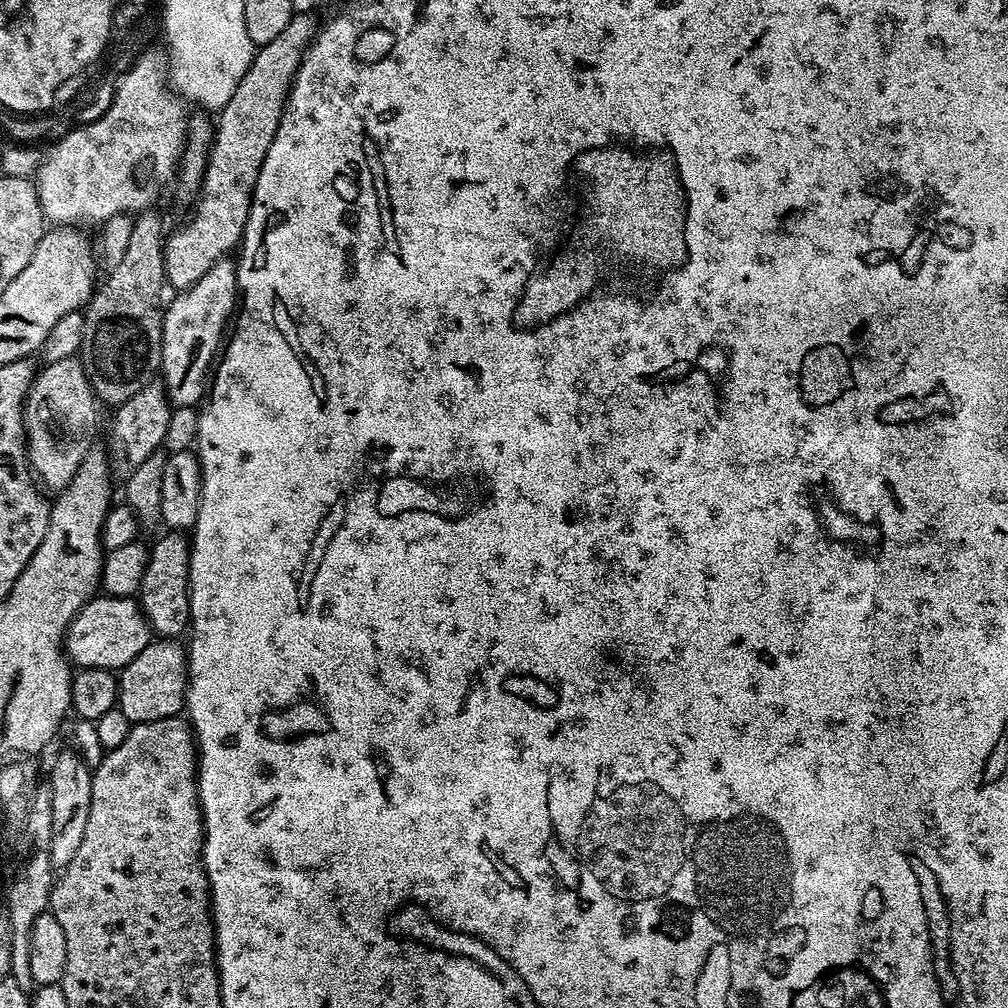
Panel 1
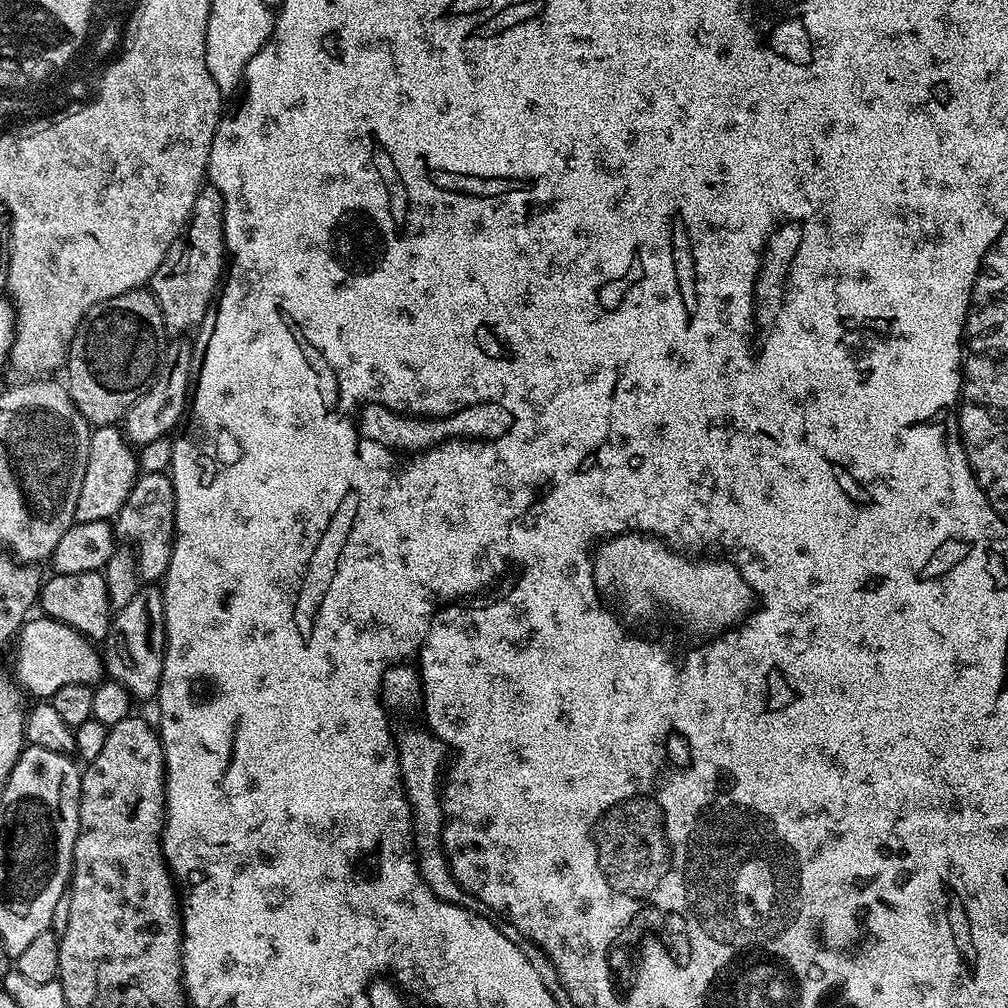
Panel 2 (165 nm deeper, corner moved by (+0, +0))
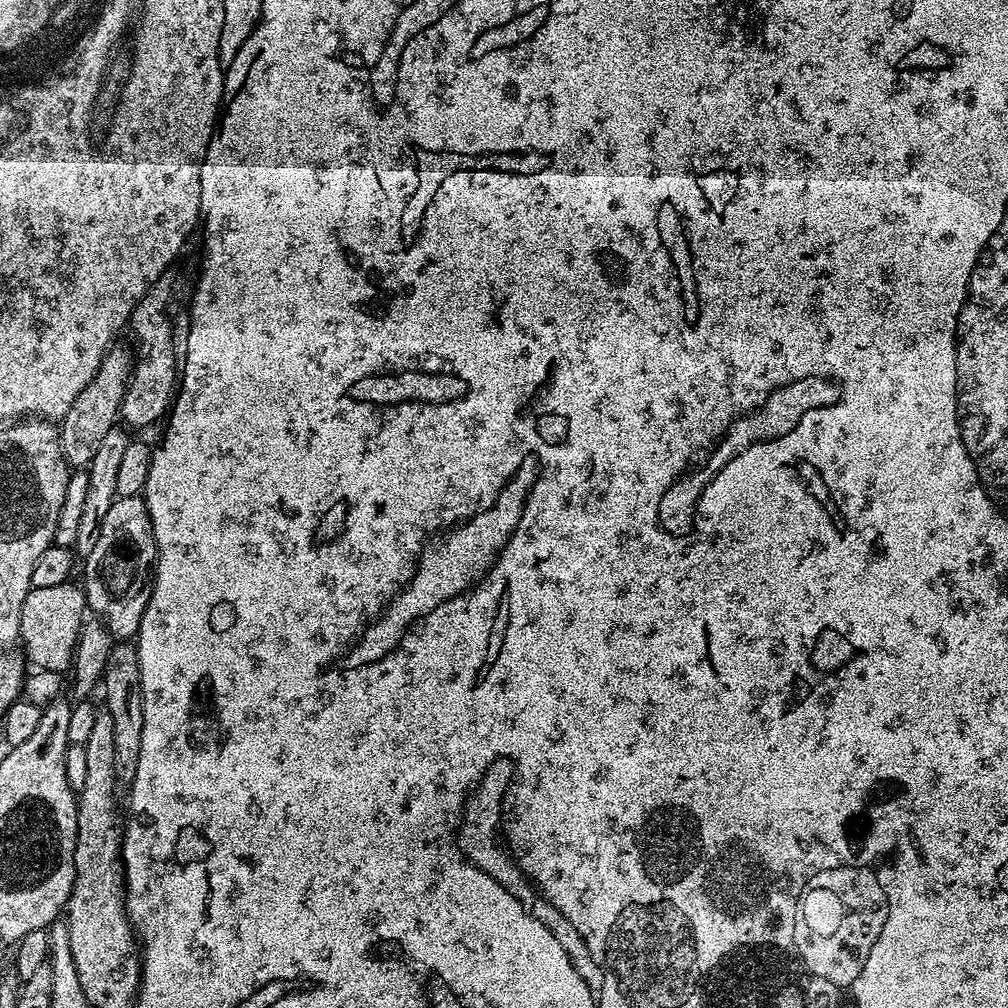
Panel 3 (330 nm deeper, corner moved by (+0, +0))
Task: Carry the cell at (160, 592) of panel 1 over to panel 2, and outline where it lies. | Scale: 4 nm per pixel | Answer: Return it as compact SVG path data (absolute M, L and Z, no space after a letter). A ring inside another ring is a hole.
M142 586L130 598L130 606L117 609L113 615L108 637L102 642L105 673L117 680L133 701L153 699L160 691L164 651L164 593L156 586Z

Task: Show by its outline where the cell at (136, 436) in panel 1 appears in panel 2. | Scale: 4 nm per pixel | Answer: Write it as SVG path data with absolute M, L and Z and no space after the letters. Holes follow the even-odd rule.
M102 424L91 429L90 456L87 459L85 477L82 479L82 494L78 494L78 506L74 506L75 523L112 522L122 510L130 490L138 477L138 456L129 444L123 431L111 424Z

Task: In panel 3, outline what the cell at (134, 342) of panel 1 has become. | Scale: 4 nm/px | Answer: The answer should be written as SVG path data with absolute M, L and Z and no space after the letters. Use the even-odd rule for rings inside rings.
M113 346L109 348L98 366L94 378L86 386L86 390L82 390L82 394L78 394L78 398L74 398L74 406L70 406L64 419L59 421L60 451L70 469L87 469L94 454L98 454L99 446L106 439L106 434L110 434L110 430L117 427L122 398L128 389L129 380L132 379L133 367L134 352L131 347Z

